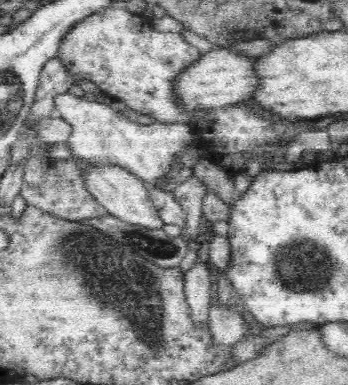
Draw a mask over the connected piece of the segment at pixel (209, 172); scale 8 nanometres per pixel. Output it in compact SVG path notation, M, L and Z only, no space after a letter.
M199 158L193 169L193 176L207 185L211 194L218 196L230 209L237 204L239 195L235 193L233 176L219 170L218 166L202 158Z

